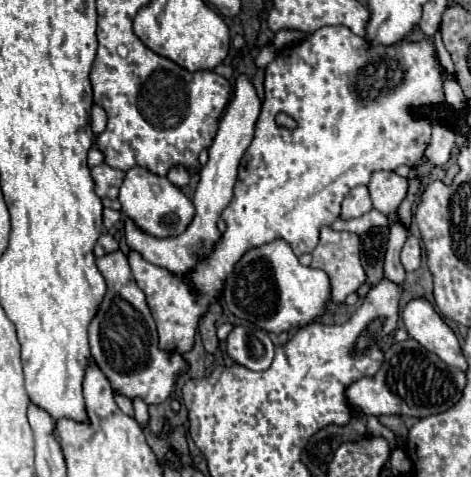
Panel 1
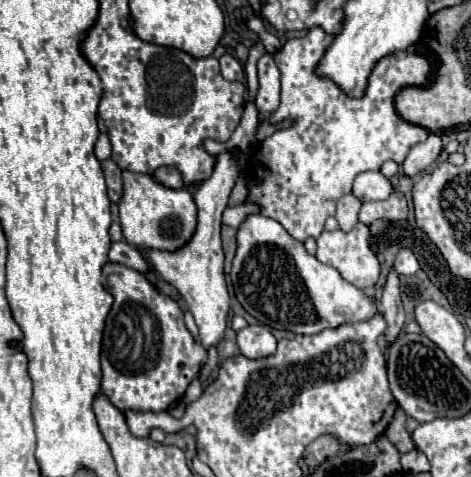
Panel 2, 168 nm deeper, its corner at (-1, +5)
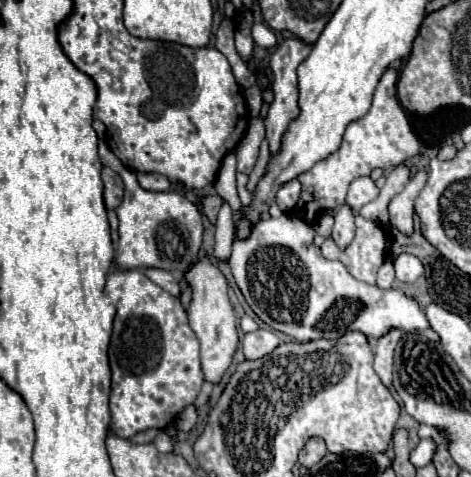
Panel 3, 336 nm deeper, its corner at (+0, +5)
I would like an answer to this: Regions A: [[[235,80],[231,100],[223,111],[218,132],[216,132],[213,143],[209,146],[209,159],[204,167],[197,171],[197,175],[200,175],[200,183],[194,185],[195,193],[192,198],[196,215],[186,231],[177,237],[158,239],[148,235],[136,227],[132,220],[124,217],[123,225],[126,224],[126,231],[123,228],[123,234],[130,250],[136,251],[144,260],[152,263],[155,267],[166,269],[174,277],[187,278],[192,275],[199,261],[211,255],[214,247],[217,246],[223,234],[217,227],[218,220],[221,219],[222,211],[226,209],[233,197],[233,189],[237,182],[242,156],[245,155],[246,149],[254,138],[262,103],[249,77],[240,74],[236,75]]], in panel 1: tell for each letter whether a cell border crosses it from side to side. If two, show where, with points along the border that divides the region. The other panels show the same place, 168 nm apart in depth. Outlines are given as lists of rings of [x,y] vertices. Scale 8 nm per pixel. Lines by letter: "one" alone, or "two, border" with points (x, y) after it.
A: one

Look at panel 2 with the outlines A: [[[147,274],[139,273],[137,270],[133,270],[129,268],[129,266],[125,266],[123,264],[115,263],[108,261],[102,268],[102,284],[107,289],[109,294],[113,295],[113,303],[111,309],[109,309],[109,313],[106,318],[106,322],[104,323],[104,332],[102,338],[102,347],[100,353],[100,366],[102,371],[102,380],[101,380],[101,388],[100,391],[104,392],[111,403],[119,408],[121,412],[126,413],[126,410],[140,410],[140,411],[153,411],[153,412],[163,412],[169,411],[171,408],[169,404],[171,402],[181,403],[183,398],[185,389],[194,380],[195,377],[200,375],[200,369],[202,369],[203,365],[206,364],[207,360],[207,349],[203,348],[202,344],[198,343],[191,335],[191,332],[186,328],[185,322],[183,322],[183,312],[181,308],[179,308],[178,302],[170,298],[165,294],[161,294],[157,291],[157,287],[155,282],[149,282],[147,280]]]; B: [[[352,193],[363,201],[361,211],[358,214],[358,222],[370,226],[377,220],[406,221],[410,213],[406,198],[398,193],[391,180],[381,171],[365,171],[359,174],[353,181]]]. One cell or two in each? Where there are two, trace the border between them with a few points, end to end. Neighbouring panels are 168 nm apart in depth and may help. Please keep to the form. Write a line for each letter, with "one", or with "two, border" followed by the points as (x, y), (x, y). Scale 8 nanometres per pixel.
A: one
B: two, border (396, 192), (391, 193), (385, 199), (370, 200), (363, 203)

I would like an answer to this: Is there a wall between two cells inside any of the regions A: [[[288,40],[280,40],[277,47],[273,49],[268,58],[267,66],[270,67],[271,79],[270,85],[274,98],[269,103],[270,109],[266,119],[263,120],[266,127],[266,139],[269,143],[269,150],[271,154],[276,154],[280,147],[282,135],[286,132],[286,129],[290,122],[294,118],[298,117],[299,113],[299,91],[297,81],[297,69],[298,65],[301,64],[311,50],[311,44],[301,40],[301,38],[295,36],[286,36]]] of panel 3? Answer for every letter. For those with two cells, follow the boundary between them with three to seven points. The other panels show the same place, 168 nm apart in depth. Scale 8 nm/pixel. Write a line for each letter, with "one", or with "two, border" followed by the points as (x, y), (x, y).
A: one

